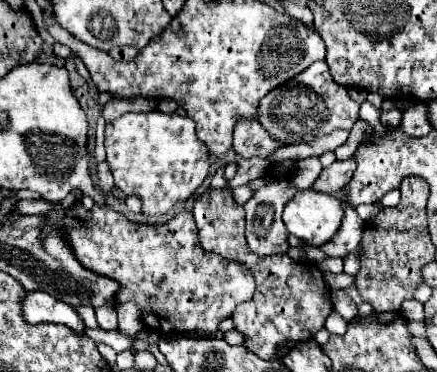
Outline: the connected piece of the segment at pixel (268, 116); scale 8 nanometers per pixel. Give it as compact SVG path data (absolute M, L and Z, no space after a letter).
M315 61L311 67L269 91L257 107L257 121L279 143L309 143L335 129L351 129L359 119L359 103L355 103L347 87L333 81L325 61Z

